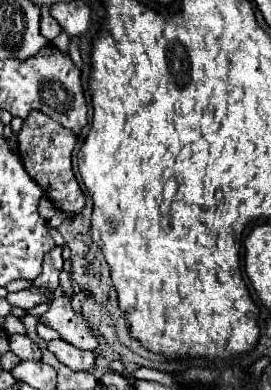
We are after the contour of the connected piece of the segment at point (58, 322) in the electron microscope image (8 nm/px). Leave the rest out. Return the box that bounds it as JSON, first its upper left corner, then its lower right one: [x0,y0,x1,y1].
[40,297,98,351]

